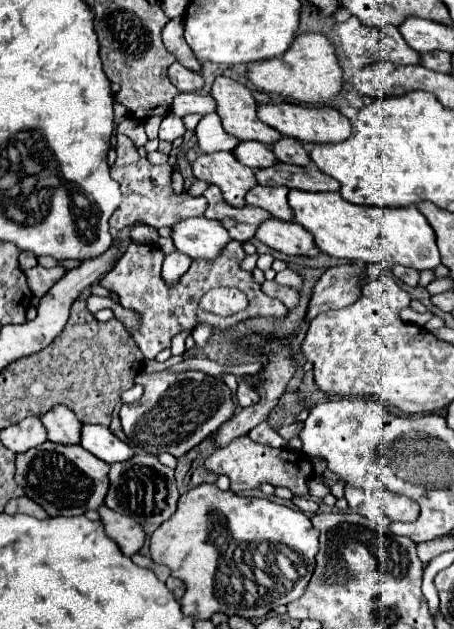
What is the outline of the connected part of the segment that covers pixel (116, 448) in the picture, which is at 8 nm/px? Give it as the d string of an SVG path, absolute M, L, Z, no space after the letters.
M84 424L82 428L82 446L92 452L96 458L114 464L114 462L126 462L130 456L134 456L134 450L118 440L106 426L90 426Z

